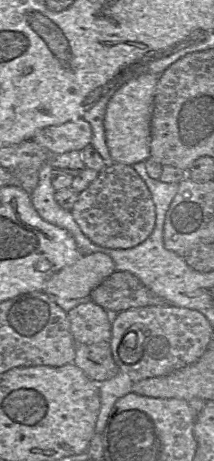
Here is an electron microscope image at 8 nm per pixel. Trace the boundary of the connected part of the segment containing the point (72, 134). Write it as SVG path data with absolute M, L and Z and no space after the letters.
M83 118L39 129L31 139L52 155L81 151L92 140L92 128Z

